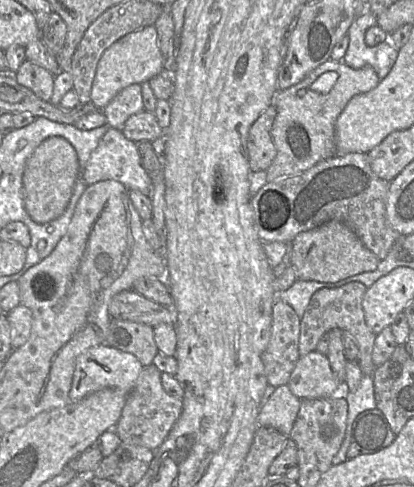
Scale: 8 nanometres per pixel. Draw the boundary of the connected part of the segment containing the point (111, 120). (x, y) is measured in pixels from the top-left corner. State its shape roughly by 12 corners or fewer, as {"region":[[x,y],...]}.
{"region":[[141,84],[120,92],[101,111],[106,125],[122,130],[144,110]]}

